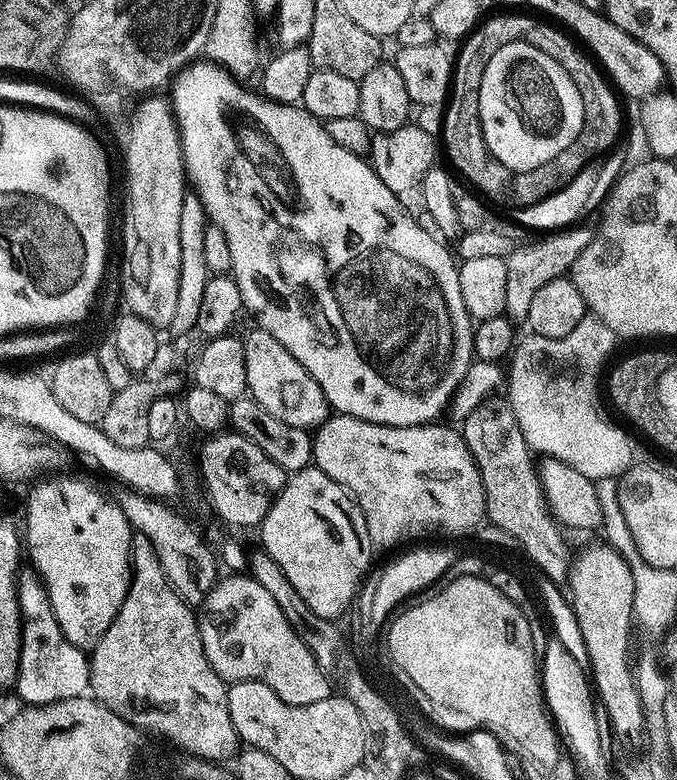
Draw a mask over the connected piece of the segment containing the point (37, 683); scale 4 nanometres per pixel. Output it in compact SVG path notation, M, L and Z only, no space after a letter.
M21 571L17 584L23 624L21 656L14 692L17 692L28 706L54 704L85 695L90 688L90 660L85 649L74 646L58 626L58 618L48 601L48 592L35 571Z

